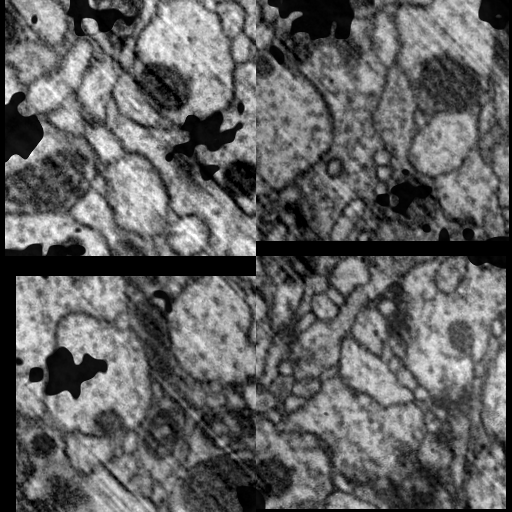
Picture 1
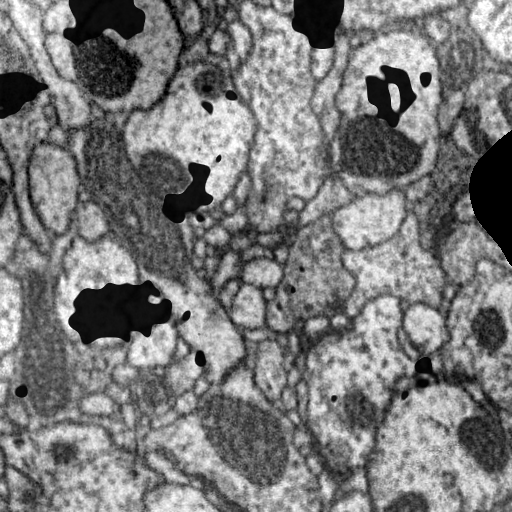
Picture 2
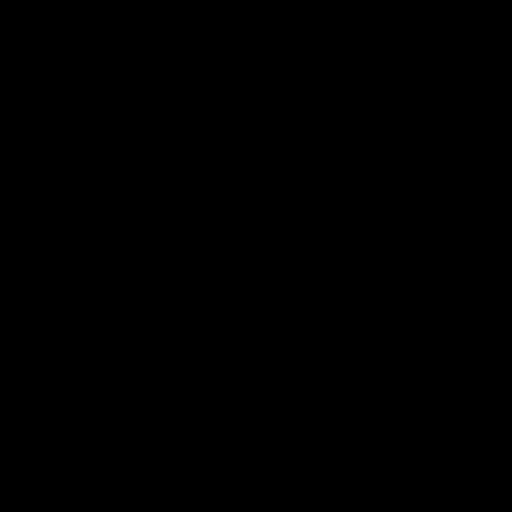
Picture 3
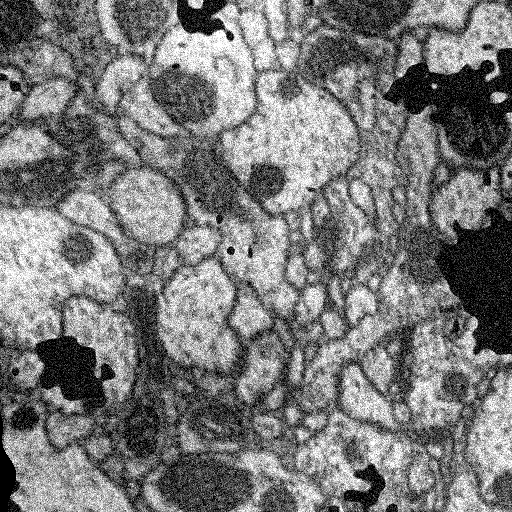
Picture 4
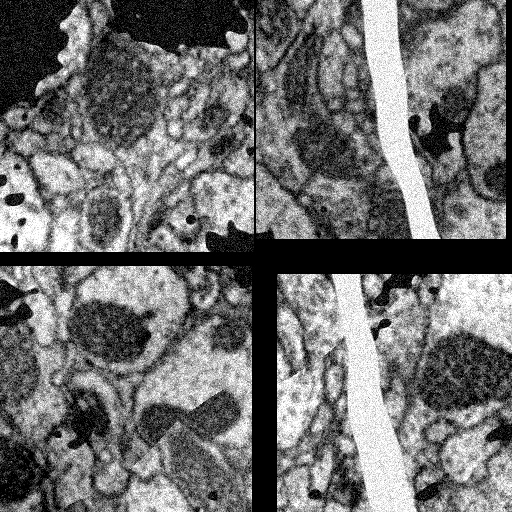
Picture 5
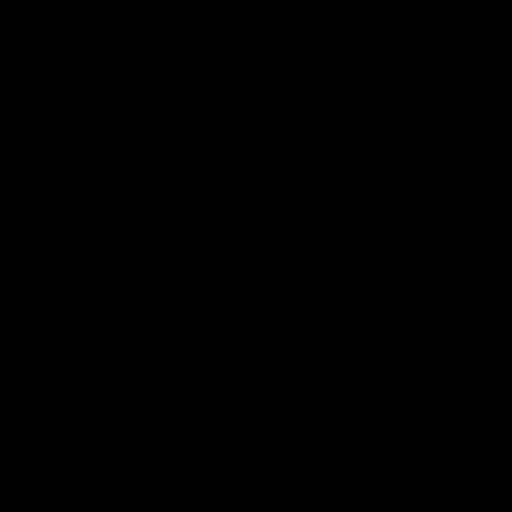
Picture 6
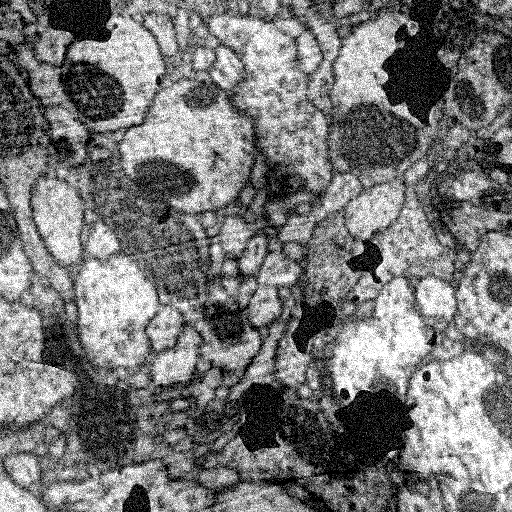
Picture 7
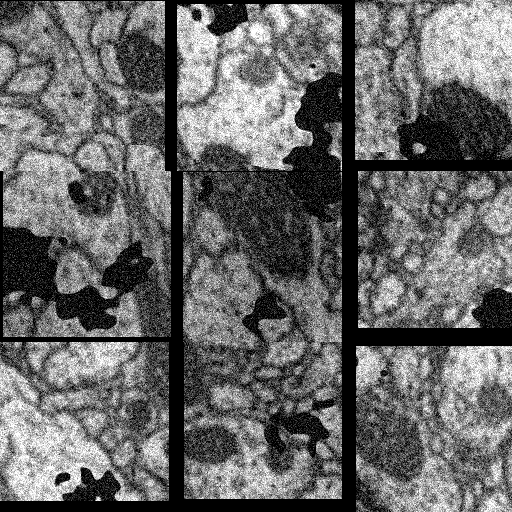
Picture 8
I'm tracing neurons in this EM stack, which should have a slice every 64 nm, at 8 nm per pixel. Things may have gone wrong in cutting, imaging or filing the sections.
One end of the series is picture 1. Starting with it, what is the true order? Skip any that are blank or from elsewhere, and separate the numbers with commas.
1, 4, 8, 2, 7, 5

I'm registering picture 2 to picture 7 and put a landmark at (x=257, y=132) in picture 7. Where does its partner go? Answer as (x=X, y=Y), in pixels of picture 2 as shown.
(x=255, y=130)

